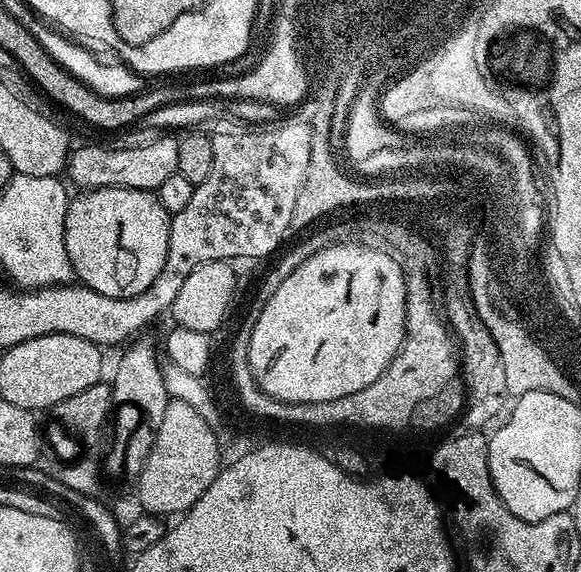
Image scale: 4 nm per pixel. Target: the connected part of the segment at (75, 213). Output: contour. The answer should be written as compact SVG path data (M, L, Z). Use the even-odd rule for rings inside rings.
M91 188L78 194L66 205L64 218L64 246L68 250L74 275L85 287L96 290L108 298L123 300L140 294L152 286L152 278L160 274L168 254L168 230L171 213L164 210L153 191L135 188Z

